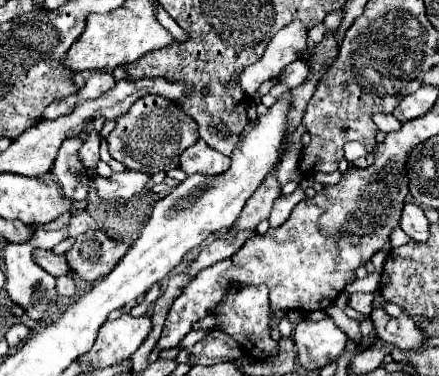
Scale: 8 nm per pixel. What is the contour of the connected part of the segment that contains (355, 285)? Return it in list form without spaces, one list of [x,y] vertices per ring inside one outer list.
[[[374,271],[374,273],[368,273],[368,277],[364,277],[364,279],[356,279],[356,281],[352,281],[349,285],[344,289],[344,293],[356,293],[356,291],[368,291],[368,293],[374,293],[374,291],[378,291],[378,283],[380,283],[380,273],[378,271]]]

